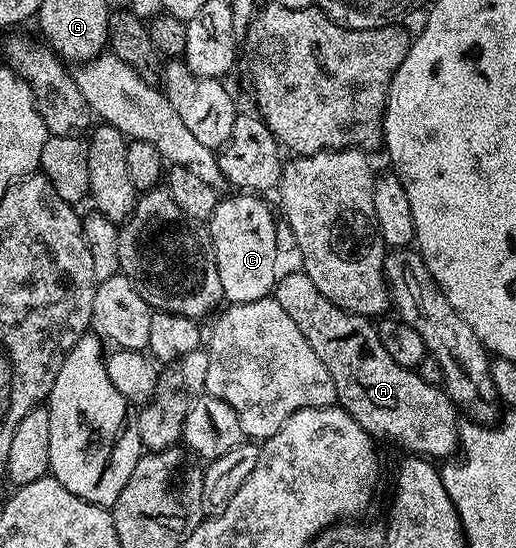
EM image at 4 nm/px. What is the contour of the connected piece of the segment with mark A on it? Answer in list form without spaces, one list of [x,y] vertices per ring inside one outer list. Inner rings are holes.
[[[303,272],[282,273],[277,279],[275,297],[279,308],[283,308],[283,312],[287,312],[291,320],[295,320],[307,344],[315,348],[315,356],[319,356],[327,372],[331,372],[331,380],[335,380],[337,389],[337,402],[368,434],[372,434],[377,440],[386,438],[387,441],[402,446],[410,455],[424,456],[430,460],[449,460],[458,453],[457,406],[441,386],[427,384],[427,380],[419,377],[416,369],[408,370],[395,364],[395,360],[387,356],[387,348],[383,348],[379,340],[376,325],[366,315],[352,314],[350,310],[331,304],[331,300],[327,300],[327,296],[323,296],[323,292],[319,292],[319,288],[315,288],[315,284],[311,284],[311,280]]]

